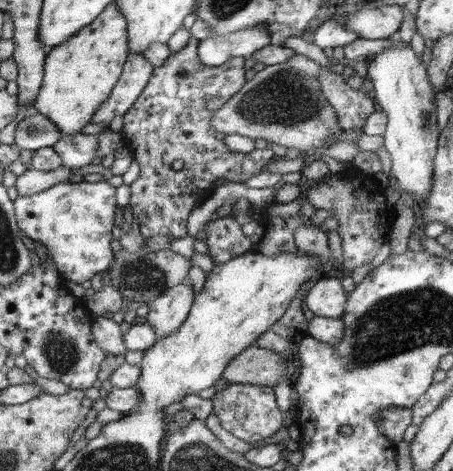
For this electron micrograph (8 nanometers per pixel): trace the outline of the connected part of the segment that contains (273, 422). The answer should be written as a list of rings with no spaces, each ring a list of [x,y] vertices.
[[[228,384],[224,390],[217,391],[211,400],[214,404],[214,413],[218,416],[220,423],[232,435],[251,444],[273,436],[286,420],[277,406],[271,386]]]

